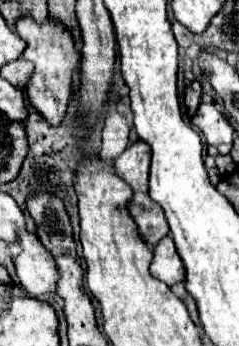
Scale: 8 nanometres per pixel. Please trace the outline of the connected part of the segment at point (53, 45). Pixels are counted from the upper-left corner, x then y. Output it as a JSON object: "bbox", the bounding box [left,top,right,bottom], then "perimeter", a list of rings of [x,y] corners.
{"bbox":[16,16,80,124],"perimeter":[[[20,16],[16,20],[16,30],[22,40],[26,40],[24,58],[34,62],[34,74],[26,84],[26,96],[32,106],[52,124],[60,124],[66,114],[72,96],[72,76],[80,62],[80,54],[74,48],[74,40],[66,26],[58,20],[48,18],[46,22],[36,22],[32,16]]]}

